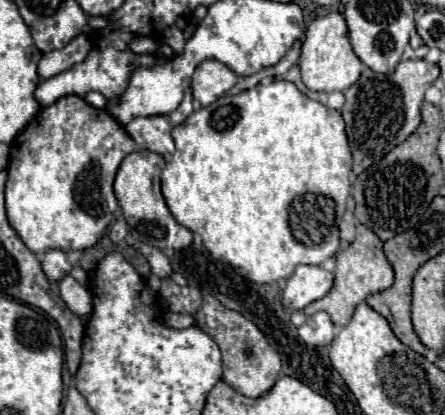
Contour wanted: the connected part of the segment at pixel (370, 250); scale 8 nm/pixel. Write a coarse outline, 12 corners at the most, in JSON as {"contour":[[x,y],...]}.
{"contour":[[357,226],[337,252],[335,284],[305,306],[345,326],[357,304],[393,284],[383,242]]}

